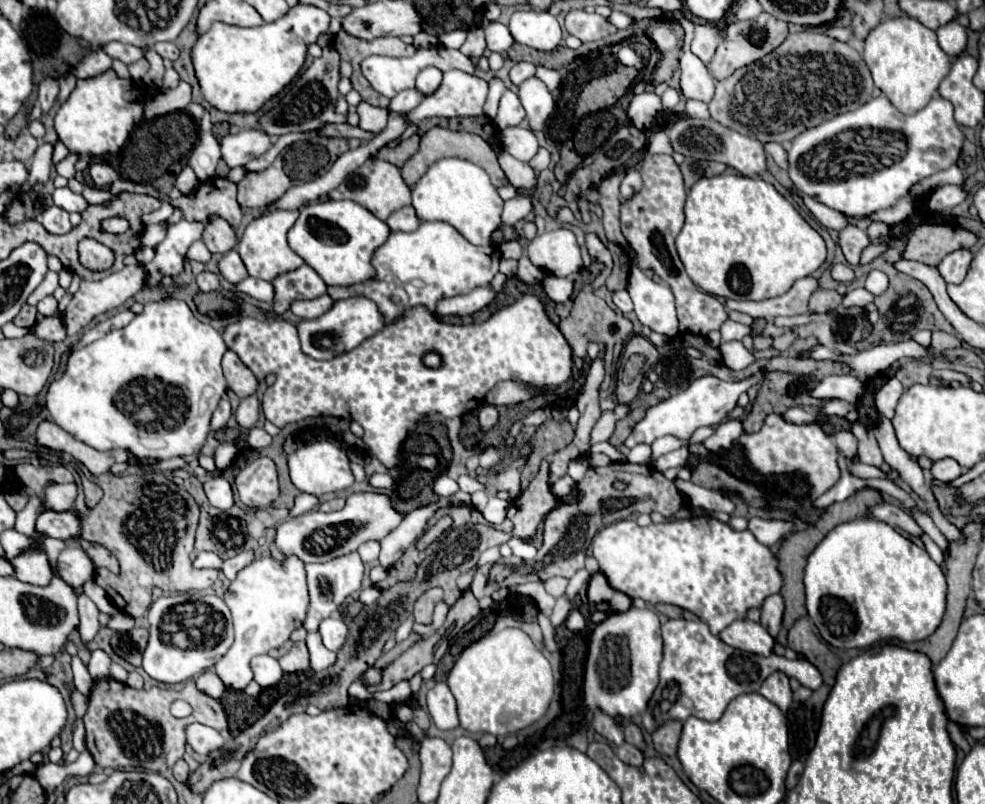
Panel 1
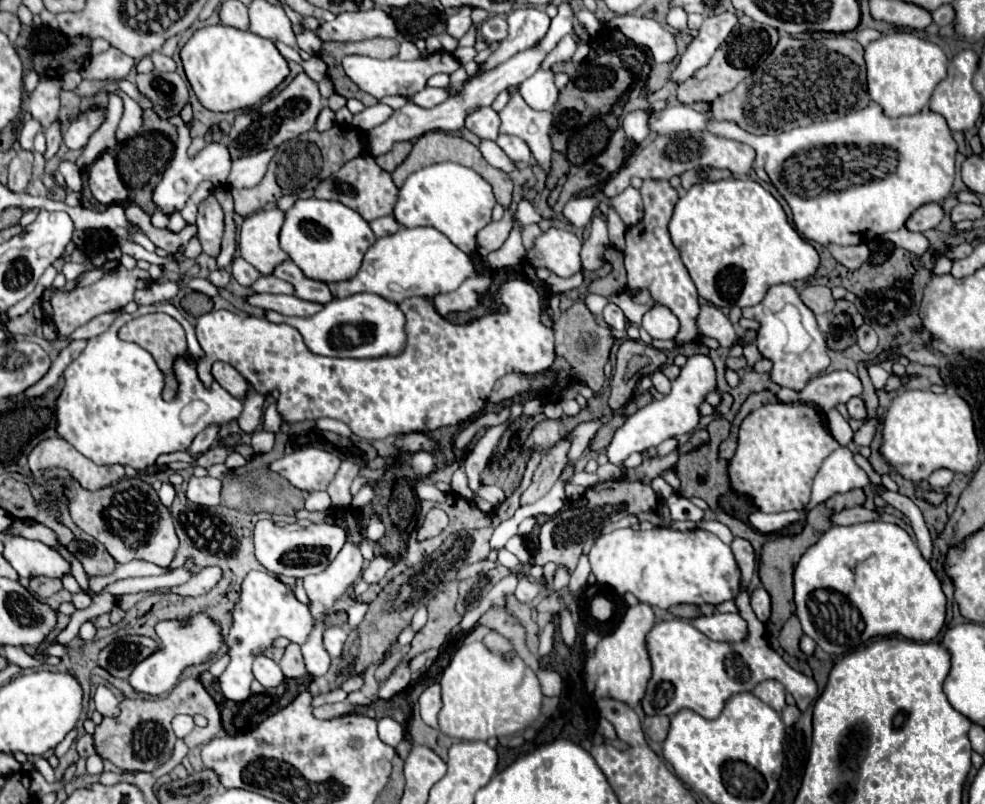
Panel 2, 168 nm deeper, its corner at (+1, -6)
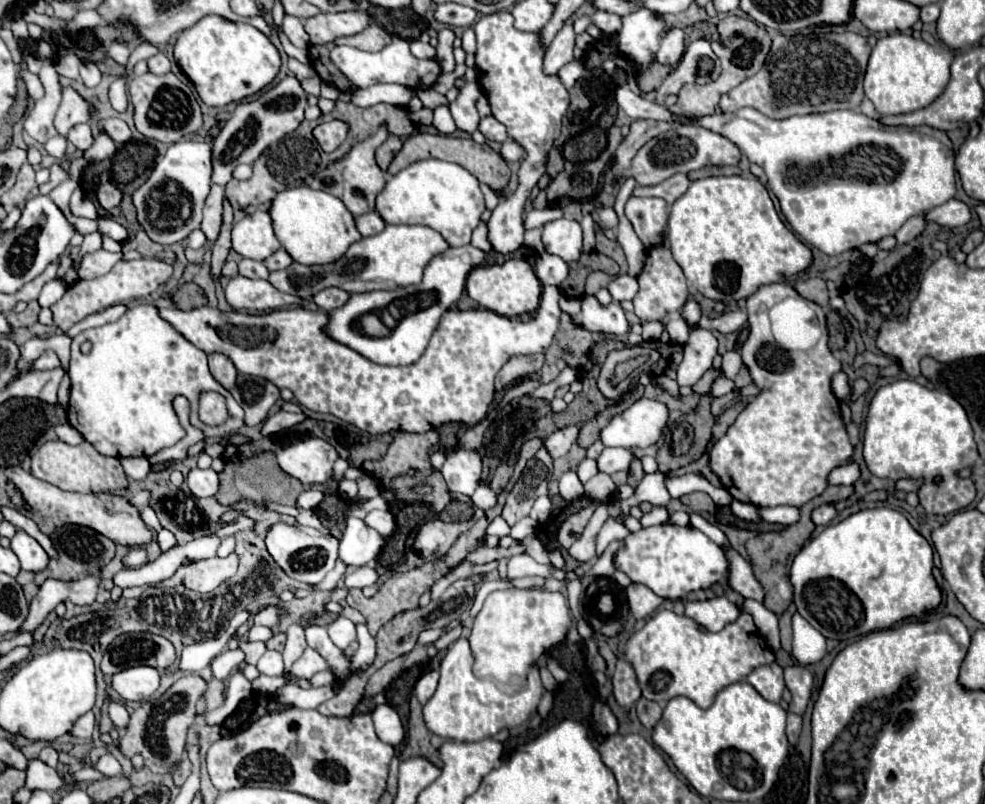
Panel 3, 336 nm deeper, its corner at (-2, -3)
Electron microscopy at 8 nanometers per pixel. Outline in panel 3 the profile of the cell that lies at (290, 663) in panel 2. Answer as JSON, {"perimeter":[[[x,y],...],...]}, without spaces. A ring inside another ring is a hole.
{"perimeter":[[[292,625],[288,631],[286,631],[288,639],[286,639],[286,645],[284,645],[284,663],[286,667],[290,667],[306,649],[306,639],[304,639],[304,627],[300,625]]]}

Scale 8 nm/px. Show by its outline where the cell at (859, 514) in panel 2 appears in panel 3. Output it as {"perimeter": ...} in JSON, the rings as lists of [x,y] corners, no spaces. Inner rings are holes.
{"perimeter":[[[820,505],[820,507],[816,507],[816,509],[812,511],[812,521],[814,521],[816,527],[828,525],[834,517],[836,517],[836,509],[830,507],[830,505]]]}

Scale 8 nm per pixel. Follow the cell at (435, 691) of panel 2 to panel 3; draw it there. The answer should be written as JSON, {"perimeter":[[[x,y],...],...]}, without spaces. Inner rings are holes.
{"perimeter":[[[428,671],[428,673],[424,673],[424,675],[416,681],[416,687],[414,687],[414,693],[416,693],[418,701],[420,701],[420,703],[426,703],[426,701],[430,699],[430,695],[434,695],[436,685],[438,685],[438,671]]]}

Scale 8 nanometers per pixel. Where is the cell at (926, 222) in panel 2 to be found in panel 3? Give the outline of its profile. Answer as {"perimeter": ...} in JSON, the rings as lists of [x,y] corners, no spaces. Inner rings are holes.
{"perimeter":[[[916,215],[916,217],[908,219],[908,221],[894,233],[896,243],[908,243],[908,241],[912,241],[914,237],[918,237],[924,229],[926,229],[924,215]]]}

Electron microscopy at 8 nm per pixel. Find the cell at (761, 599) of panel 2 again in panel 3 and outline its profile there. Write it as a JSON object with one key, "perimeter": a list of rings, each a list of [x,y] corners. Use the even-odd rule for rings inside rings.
{"perimeter":[[[722,547],[722,549],[728,559],[728,585],[730,585],[730,589],[734,589],[736,593],[740,593],[746,599],[764,601],[762,585],[756,581],[750,563],[744,557],[740,557],[734,551],[734,547]]]}

